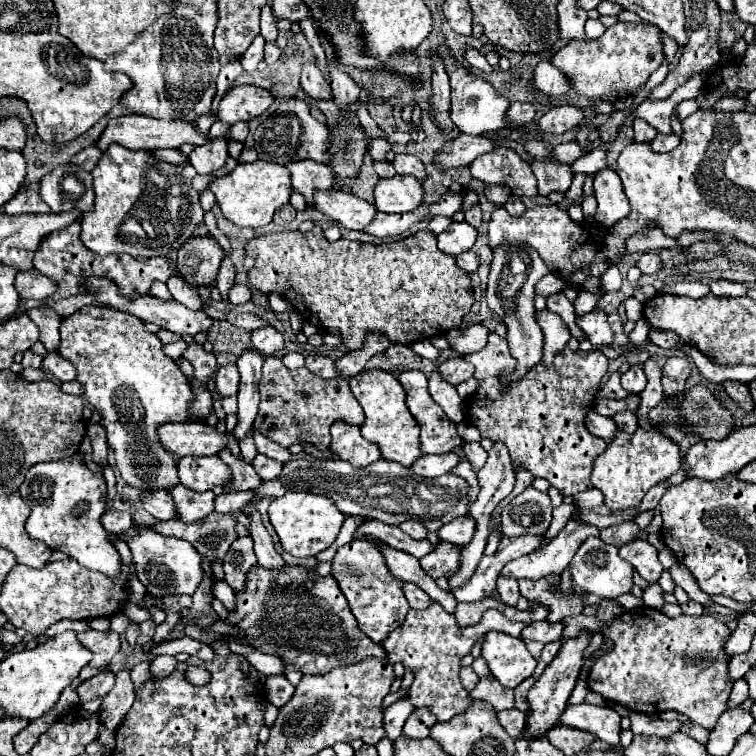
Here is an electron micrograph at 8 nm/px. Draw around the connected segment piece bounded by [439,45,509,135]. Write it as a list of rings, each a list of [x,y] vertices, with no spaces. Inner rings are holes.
[[[439,45],[439,55],[443,57],[447,73],[451,77],[451,121],[457,125],[457,129],[467,135],[481,135],[485,131],[507,129],[509,125],[505,121],[505,111],[509,103],[499,93],[495,93],[495,89],[485,79],[475,77],[463,67],[459,67],[447,45]]]

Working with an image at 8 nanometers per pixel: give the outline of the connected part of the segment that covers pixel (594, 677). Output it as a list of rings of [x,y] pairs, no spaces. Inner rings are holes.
[[[637,607],[637,609],[625,611],[623,615],[619,615],[611,622],[601,621],[596,616],[577,615],[577,617],[567,617],[563,623],[567,623],[567,631],[563,631],[562,639],[574,638],[577,636],[577,631],[587,630],[593,631],[593,633],[601,632],[615,643],[611,653],[605,653],[593,661],[589,679],[587,679],[589,689],[603,695],[607,701],[619,703],[631,711],[645,713],[645,715],[655,715],[655,713],[667,711],[667,709],[681,711],[691,721],[695,721],[697,725],[701,725],[705,729],[715,727],[719,715],[727,709],[725,707],[727,695],[731,693],[733,683],[727,675],[729,659],[723,659],[723,639],[727,637],[729,629],[725,623],[717,621],[715,617],[711,617],[711,615],[699,615],[699,617],[679,615],[679,617],[671,619],[659,609]]]

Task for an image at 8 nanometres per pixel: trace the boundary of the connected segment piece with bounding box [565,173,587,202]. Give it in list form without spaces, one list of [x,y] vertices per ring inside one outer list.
[[[577,173],[573,177],[573,181],[570,189],[567,191],[565,196],[573,200],[573,202],[578,202],[583,195],[583,184],[587,175],[584,173]]]

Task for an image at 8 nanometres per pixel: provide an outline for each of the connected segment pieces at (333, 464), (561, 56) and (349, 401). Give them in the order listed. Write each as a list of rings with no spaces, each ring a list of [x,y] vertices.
[[[291,459],[283,465],[279,479],[263,481],[259,489],[255,489],[255,499],[265,495],[281,497],[287,491],[309,491],[317,495],[327,495],[335,501],[337,509],[345,515],[367,515],[371,519],[383,521],[387,525],[403,523],[407,519],[415,519],[423,523],[427,529],[437,531],[449,519],[467,515],[467,481],[445,473],[433,479],[423,479],[419,475],[411,475],[411,471],[395,461],[379,459],[369,467],[355,469],[351,463],[341,459]]]
[[[615,23],[599,39],[571,39],[551,57],[551,65],[569,79],[579,95],[585,95],[591,101],[607,95],[631,95],[663,61],[661,31],[649,23]]]
[[[267,357],[263,363],[263,377],[259,381],[259,415],[255,419],[257,427],[265,437],[279,443],[281,447],[291,447],[293,443],[313,443],[319,451],[329,449],[329,427],[335,421],[345,421],[349,425],[361,425],[365,415],[363,407],[353,397],[347,379],[321,379],[315,373],[301,369],[287,369],[279,357]]]

